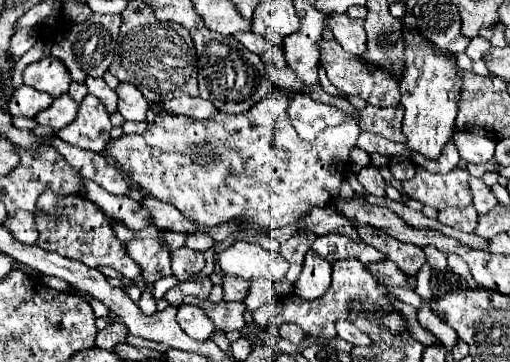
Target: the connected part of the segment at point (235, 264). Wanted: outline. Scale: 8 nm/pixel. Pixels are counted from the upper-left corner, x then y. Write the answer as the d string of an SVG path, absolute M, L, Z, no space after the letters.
M238 238L230 248L216 256L218 266L228 276L246 280L266 278L278 282L288 272L288 262L280 254L272 254L258 242Z

